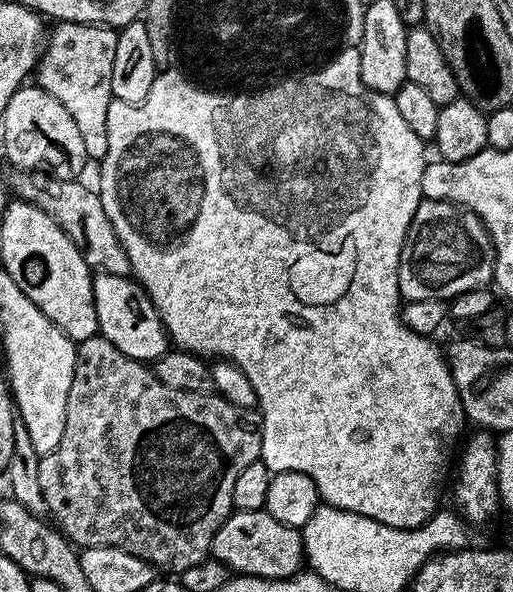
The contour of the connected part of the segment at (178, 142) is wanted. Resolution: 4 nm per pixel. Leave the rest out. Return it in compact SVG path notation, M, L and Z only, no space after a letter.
M344 46L328 62L327 71L315 77L317 81L307 79L286 83L265 95L224 103L211 99L211 95L192 90L177 69L158 72L153 89L149 89L149 97L145 97L143 103L113 101L109 105L109 149L98 164L97 190L101 205L105 205L105 214L127 254L134 282L151 298L170 342L178 350L192 351L194 355L227 359L237 364L245 377L249 377L259 398L257 410L263 416L262 463L272 473L305 473L313 485L317 485L320 500L328 507L381 521L381 525L413 529L429 522L432 515L440 510L439 498L443 495L443 486L446 483L448 486L453 456L460 442L459 434L465 424L461 397L451 376L446 354L438 351L428 336L413 333L401 318L401 249L409 233L413 213L417 213L417 205L424 199L421 177L429 156L423 148L426 147L425 140L409 129L394 98L367 88L361 77L361 57L356 48Z

